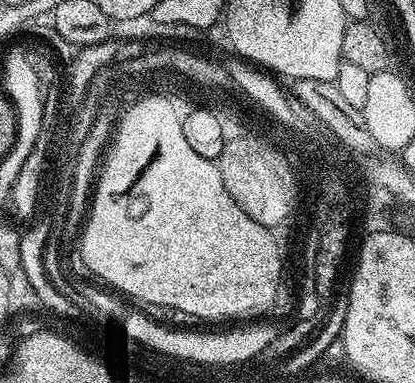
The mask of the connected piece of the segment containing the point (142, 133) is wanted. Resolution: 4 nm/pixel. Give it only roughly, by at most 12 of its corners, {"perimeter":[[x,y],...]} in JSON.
{"perimeter":[[120,118],[81,262],[199,320],[262,317],[285,261],[184,143]]}

